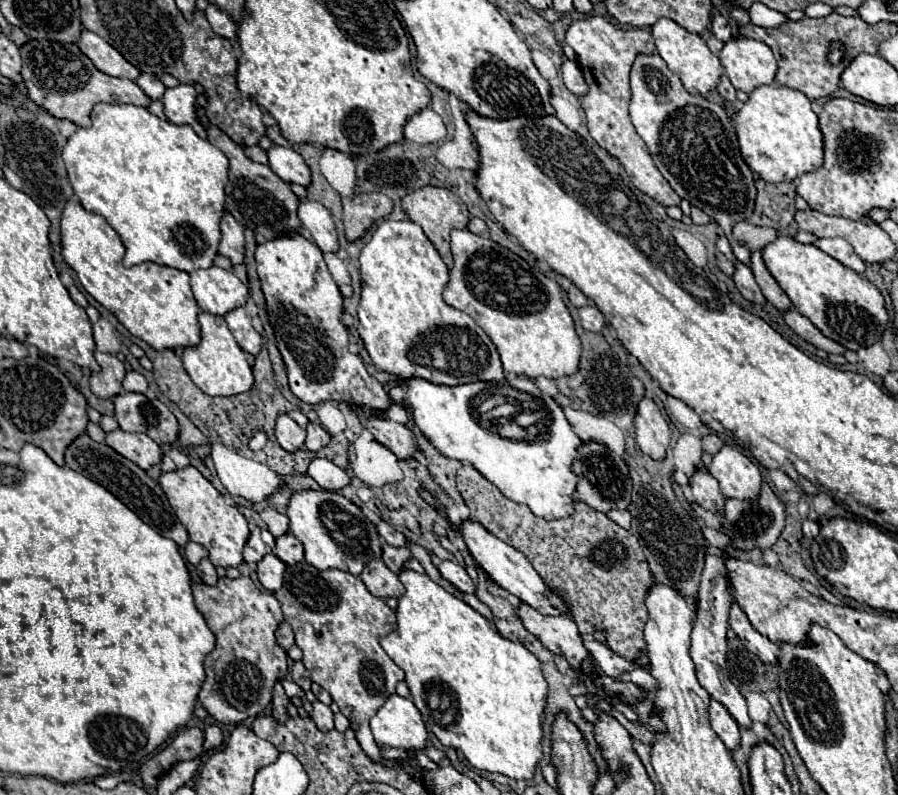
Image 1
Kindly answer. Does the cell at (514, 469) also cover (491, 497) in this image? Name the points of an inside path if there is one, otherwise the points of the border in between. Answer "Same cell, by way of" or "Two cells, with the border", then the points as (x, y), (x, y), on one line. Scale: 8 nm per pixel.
Two cells, with the border (469, 463), (489, 480), (493, 486), (496, 486), (505, 498), (509, 498), (509, 500), (519, 504), (525, 504), (525, 506), (531, 509), (531, 512)

